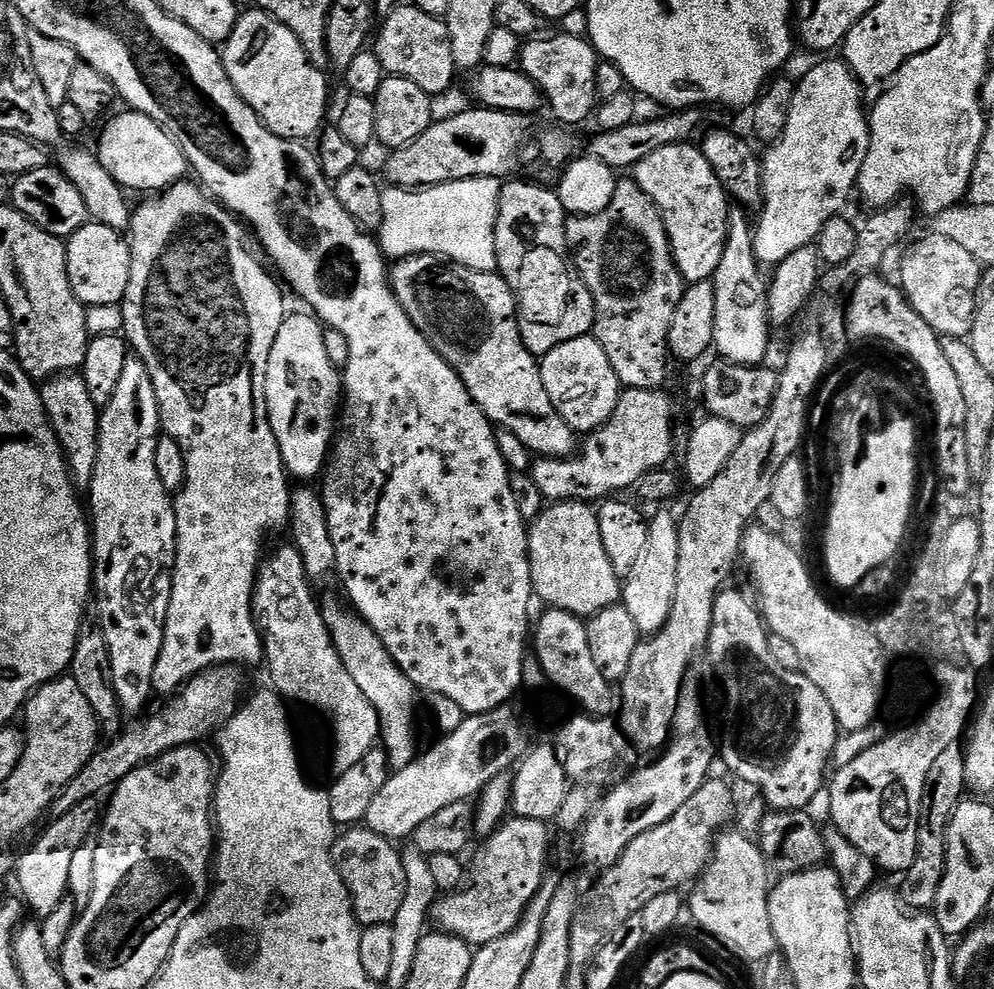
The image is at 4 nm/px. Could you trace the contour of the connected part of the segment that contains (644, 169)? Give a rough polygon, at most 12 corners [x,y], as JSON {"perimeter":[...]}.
{"perimeter":[[692,142],[636,164],[684,281],[712,280],[730,197]]}

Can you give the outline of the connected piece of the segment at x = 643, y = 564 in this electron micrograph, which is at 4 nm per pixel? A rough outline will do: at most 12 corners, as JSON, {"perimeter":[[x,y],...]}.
{"perimeter":[[677,517],[648,520],[622,584],[641,634],[662,630],[678,583]]}

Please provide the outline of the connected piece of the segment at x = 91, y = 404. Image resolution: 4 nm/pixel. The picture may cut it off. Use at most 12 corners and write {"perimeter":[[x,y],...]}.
{"perimeter":[[79,371],[39,385],[77,489],[98,462],[101,409]]}

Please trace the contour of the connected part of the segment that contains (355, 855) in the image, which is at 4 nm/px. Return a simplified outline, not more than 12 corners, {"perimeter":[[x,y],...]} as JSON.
{"perimeter":[[352,826],[332,859],[356,923],[391,924],[406,898],[393,841]]}

